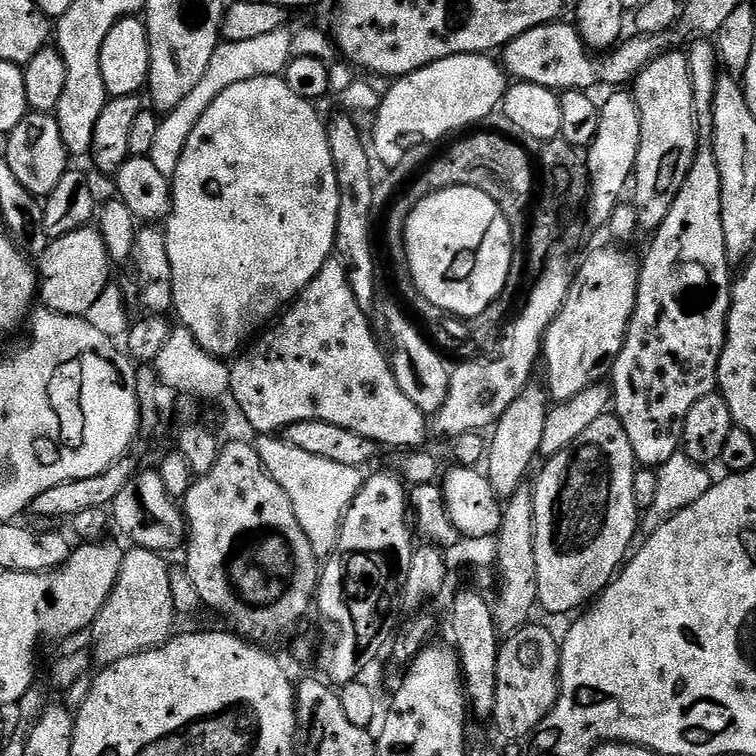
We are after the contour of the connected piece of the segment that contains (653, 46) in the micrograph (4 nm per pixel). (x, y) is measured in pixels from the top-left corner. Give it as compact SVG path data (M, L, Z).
M557 22L554 24L543 24L534 26L534 30L526 30L526 34L518 34L509 44L505 44L502 49L502 67L513 81L526 84L537 84L546 86L553 90L592 90L595 84L616 84L612 86L628 86L635 81L636 75L646 67L651 60L669 51L669 37L663 36L642 36L633 35L633 40L625 39L604 54L593 54L584 44L584 39L580 36L580 31L576 29L575 23Z

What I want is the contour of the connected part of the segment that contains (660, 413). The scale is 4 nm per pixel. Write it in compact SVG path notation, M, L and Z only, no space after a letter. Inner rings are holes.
M700 38L695 41L692 49L687 49L688 57L688 87L690 99L694 102L696 111L696 157L690 166L690 174L686 174L686 182L682 182L682 190L678 190L678 198L674 198L674 206L670 206L670 214L661 222L660 227L655 229L652 245L648 253L642 256L640 265L640 285L636 295L636 309L632 315L632 321L628 327L628 337L618 354L618 358L612 363L610 373L610 387L614 393L614 414L624 424L626 434L630 438L630 446L634 446L637 465L656 470L661 464L667 462L670 457L679 453L684 439L684 419L690 414L690 406L698 402L698 398L706 398L711 392L717 391L718 385L718 362L724 349L724 340L728 337L728 311L732 305L732 286L734 283L734 272L728 263L726 254L726 234L722 234L722 174L718 174L718 158L712 149L714 142L714 94L716 93L716 81L718 79L718 57L716 49L707 39Z

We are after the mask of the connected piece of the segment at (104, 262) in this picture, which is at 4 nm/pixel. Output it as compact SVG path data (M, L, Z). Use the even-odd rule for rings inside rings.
M85 226L74 230L65 236L49 239L48 249L38 258L38 300L43 307L51 312L67 316L87 317L90 306L102 298L102 290L110 287L108 271L113 271L114 265L108 258L108 247L102 238L99 227Z

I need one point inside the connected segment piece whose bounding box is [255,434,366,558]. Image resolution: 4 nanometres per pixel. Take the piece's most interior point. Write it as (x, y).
(322, 492)

